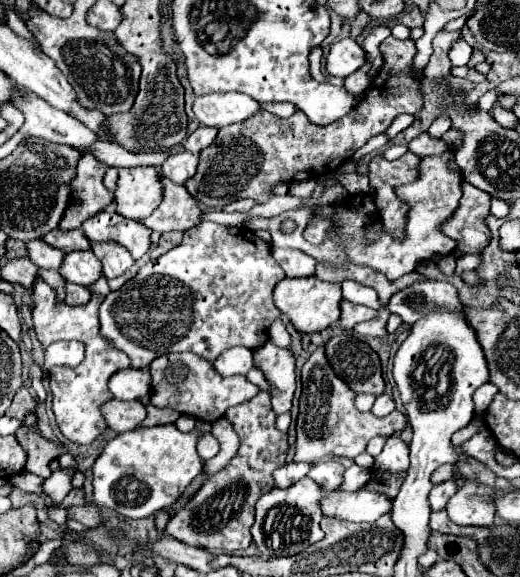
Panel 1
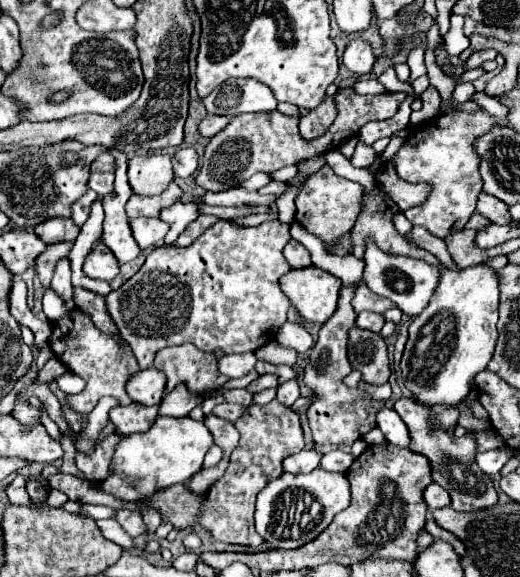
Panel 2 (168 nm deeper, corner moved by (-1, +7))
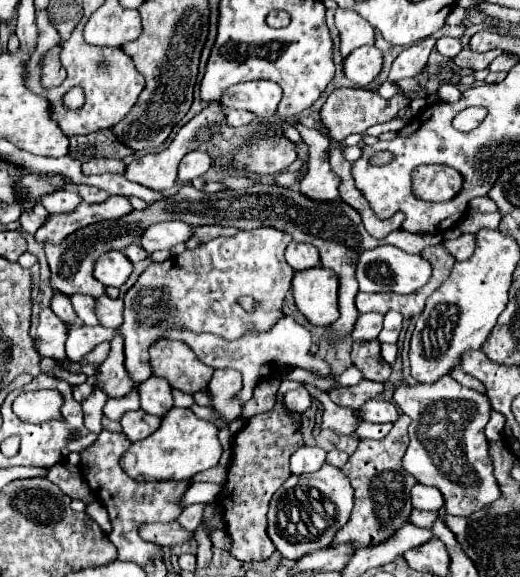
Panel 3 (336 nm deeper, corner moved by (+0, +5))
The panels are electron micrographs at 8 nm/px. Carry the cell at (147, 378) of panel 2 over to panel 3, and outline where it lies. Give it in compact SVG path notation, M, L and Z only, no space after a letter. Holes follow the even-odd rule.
M151 375L149 379L145 379L143 383L137 385L137 391L139 391L139 399L141 399L141 409L145 413L163 417L173 407L171 387L169 387L167 379L159 379L159 377Z

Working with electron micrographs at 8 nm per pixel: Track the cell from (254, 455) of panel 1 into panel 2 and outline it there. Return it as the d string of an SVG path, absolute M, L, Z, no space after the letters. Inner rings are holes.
M234 389L226 391L224 395L230 403L248 405L248 411L234 423L240 433L240 441L230 455L230 463L224 477L216 481L206 493L200 525L206 527L218 541L258 547L264 543L264 539L254 529L256 495L270 481L278 479L284 473L282 461L288 455L304 449L304 433L300 427L298 413L290 411L290 407L284 407L278 401L272 401L266 407L256 407L252 403L252 393L248 389Z

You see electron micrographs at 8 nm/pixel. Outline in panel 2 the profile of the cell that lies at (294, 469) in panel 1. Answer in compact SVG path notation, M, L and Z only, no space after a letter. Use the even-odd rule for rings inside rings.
M304 449L304 451L284 459L284 471L288 471L288 473L310 473L310 471L314 471L314 467L320 465L320 459L322 459L322 455L318 451L314 451L314 449L306 451Z

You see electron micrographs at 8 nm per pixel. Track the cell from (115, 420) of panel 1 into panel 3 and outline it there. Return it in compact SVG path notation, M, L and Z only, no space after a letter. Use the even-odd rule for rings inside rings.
M141 409L129 411L127 415L121 417L121 427L129 441L141 441L141 439L149 437L159 427L159 423L161 423L161 417L147 415Z

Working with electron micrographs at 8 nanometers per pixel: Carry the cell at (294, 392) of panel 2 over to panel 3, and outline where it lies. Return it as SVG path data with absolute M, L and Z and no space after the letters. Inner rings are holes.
M299 387L299 389L295 389L295 391L285 393L283 403L285 403L285 407L287 407L289 411L301 413L301 411L305 411L305 409L311 405L311 395L309 395L303 387Z

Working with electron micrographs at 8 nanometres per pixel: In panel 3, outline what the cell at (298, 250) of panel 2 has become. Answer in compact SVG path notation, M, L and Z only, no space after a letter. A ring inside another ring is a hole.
M297 241L289 243L289 247L285 251L285 259L295 271L303 271L303 269L311 269L311 267L319 265L317 249L313 245L305 245L305 243L297 243Z

